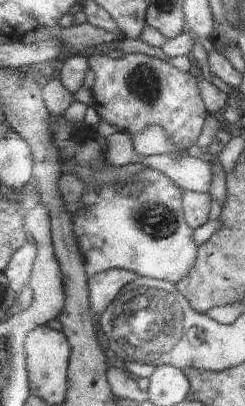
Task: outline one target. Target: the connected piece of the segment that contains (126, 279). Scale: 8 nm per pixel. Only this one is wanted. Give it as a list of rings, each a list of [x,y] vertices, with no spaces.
[[[112,269],[93,277],[93,313],[103,316],[109,306],[120,296],[124,287],[137,281],[141,275],[129,269]]]

